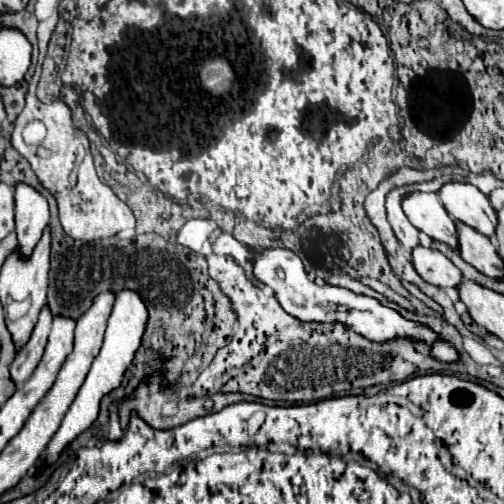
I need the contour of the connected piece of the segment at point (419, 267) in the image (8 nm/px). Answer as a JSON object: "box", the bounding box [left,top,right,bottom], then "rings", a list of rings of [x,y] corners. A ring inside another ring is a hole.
{"box":[411,245,461,287],"rings":[[[417,245],[411,251],[411,261],[415,271],[421,275],[423,281],[437,285],[437,287],[457,287],[461,283],[461,271],[437,249],[427,249]]]}

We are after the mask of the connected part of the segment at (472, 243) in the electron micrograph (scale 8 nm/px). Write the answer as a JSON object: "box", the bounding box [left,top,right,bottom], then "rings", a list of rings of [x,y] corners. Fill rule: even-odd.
{"box":[457,221,503,277],"rings":[[[457,221],[457,249],[463,261],[473,265],[477,271],[485,273],[487,277],[501,277],[503,261],[497,255],[493,241],[473,227]]]}

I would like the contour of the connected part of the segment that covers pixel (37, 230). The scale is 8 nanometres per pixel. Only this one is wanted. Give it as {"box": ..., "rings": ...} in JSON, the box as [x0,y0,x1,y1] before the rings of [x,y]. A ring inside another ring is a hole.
{"box":[15,183,49,255],"rings":[[[15,183],[15,229],[21,253],[29,255],[49,223],[49,203],[27,183]]]}

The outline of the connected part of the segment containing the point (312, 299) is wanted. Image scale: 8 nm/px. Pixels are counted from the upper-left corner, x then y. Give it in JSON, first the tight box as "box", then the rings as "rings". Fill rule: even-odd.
{"box":[251,247,457,363],"rings":[[[251,247],[251,267],[253,267],[253,275],[257,281],[273,287],[277,301],[281,303],[281,307],[297,317],[299,321],[341,321],[345,325],[349,325],[353,331],[361,333],[363,337],[369,337],[371,341],[389,341],[393,337],[413,337],[419,341],[425,341],[431,345],[431,353],[433,357],[437,357],[443,363],[453,363],[457,361],[457,351],[447,343],[441,341],[431,329],[425,329],[425,325],[413,325],[413,321],[403,319],[397,311],[383,307],[377,299],[371,297],[363,297],[363,295],[355,295],[347,289],[341,287],[331,287],[331,285],[317,285],[313,283],[303,265],[301,259],[289,251],[289,249],[279,249],[279,247]]]}

